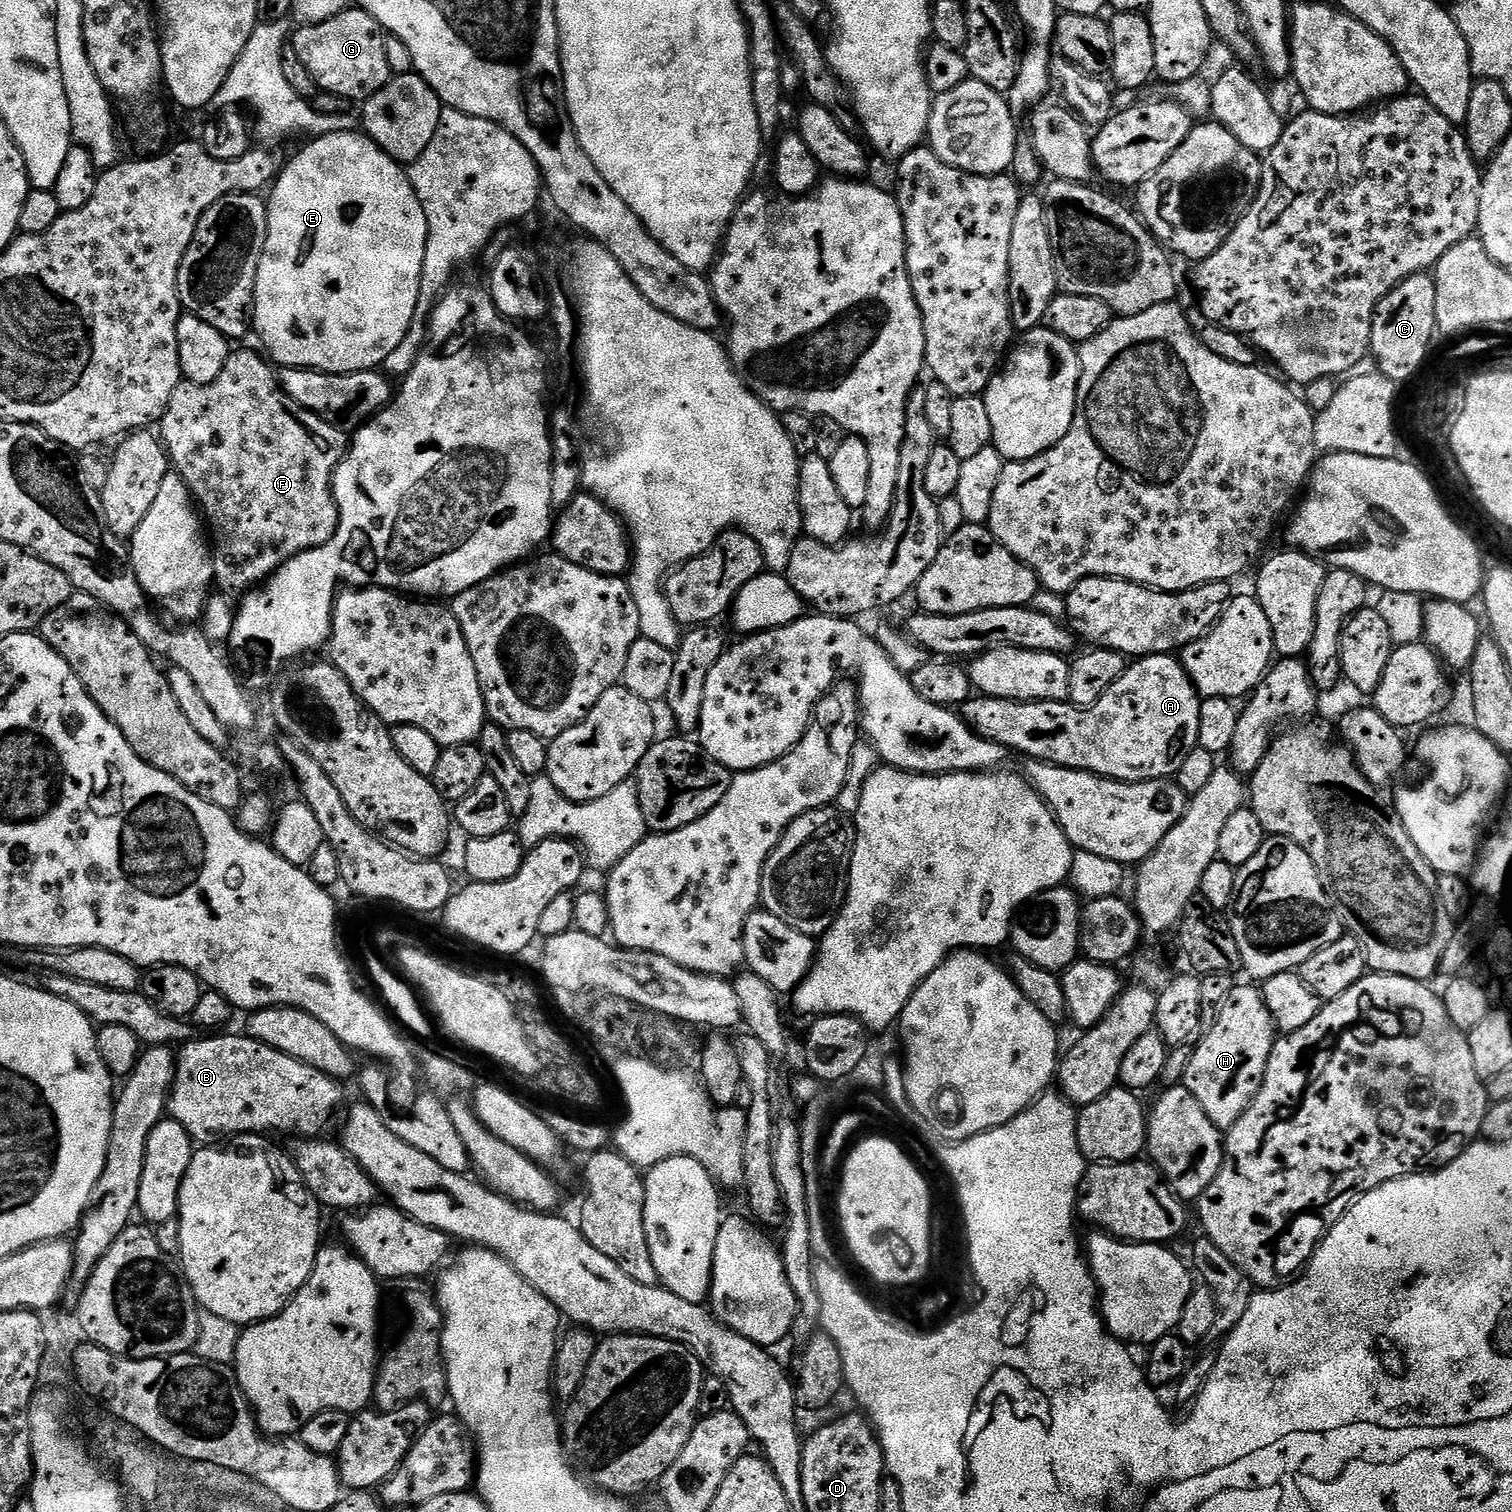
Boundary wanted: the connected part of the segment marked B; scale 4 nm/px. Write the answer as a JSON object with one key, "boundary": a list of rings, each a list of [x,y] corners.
{"boundary":[[[220,1034],[215,1037],[216,1044],[200,1044],[201,1042],[189,1042],[183,1047],[179,1049],[178,1055],[176,1056],[176,1076],[173,1078],[173,1084],[171,1086],[171,1091],[168,1093],[168,1101],[167,1101],[167,1115],[171,1117],[173,1120],[177,1120],[181,1124],[181,1126],[187,1130],[188,1133],[193,1138],[193,1141],[196,1142],[204,1142],[207,1140],[204,1140],[207,1138],[207,1136],[216,1136],[219,1134],[219,1132],[293,1132],[293,1137],[296,1138],[320,1138],[325,1135],[324,1132],[328,1128],[328,1123],[332,1120],[332,1115],[335,1114],[336,1111],[340,1108],[340,1103],[344,1100],[344,1092],[342,1089],[341,1081],[335,1080],[332,1076],[327,1076],[326,1074],[322,1074],[322,1070],[314,1070],[314,1066],[306,1066],[302,1062],[298,1062],[294,1058],[290,1058],[286,1054],[282,1054],[278,1050],[274,1050],[269,1046],[269,1044],[263,1044],[260,1040],[254,1040],[251,1036],[247,1034],[241,1034],[241,1036],[224,1036],[228,1034]]]}

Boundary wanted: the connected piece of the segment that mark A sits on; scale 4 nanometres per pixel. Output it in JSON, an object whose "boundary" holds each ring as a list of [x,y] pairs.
{"boundary":[[[1161,654],[1133,659],[1122,675],[1104,691],[1102,698],[1088,708],[1077,708],[1063,700],[1003,700],[976,694],[961,704],[958,712],[977,736],[993,740],[1013,753],[1021,752],[1024,758],[1045,760],[1058,768],[1077,768],[1080,772],[1092,772],[1108,780],[1142,782],[1173,775],[1174,765],[1185,747],[1184,739],[1187,736],[1189,739],[1190,733],[1198,726],[1200,701],[1183,663],[1175,655]]]}

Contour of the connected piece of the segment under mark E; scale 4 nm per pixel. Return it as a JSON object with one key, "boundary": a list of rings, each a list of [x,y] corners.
{"boundary":[[[331,132],[328,136],[309,139],[300,153],[293,155],[284,165],[283,172],[271,185],[268,205],[268,233],[266,246],[258,266],[256,279],[256,303],[254,305],[254,332],[260,335],[268,347],[267,355],[277,365],[286,368],[310,368],[314,372],[371,372],[379,369],[390,358],[391,352],[406,338],[418,306],[422,258],[426,258],[428,223],[426,210],[418,202],[413,177],[403,167],[388,157],[366,134],[355,132]]]}

